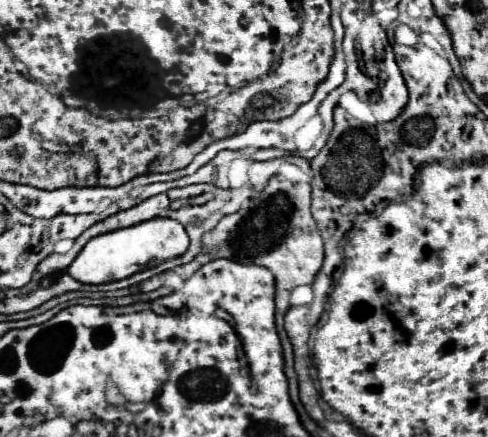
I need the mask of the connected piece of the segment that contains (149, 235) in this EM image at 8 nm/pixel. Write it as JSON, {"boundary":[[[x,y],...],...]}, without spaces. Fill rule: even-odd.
{"boundary":[[[162,217],[148,219],[134,227],[118,229],[118,231],[90,239],[84,245],[84,249],[80,251],[80,255],[74,259],[74,263],[70,265],[70,275],[74,279],[78,279],[80,283],[92,283],[92,285],[120,281],[134,273],[152,269],[168,259],[184,255],[188,245],[190,245],[190,241],[188,241],[186,229],[178,221],[168,219],[168,217],[166,219],[162,219]]]}

